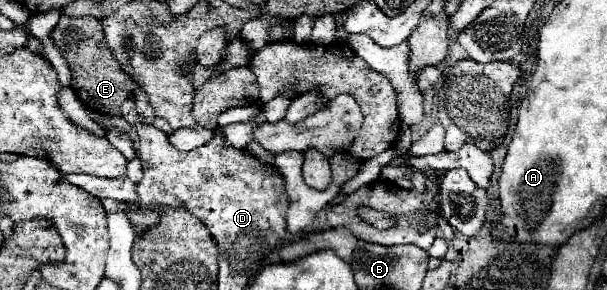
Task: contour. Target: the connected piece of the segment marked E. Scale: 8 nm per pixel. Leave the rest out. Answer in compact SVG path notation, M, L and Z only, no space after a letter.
M61 16L57 26L51 30L51 40L57 46L57 50L67 60L67 66L71 70L71 88L75 90L77 98L81 98L83 106L109 116L121 116L121 104L127 100L129 94L135 94L137 102L139 98L147 96L143 88L129 78L119 66L119 62L113 58L111 50L107 48L105 36L103 36L103 24L95 16L79 16L79 18L67 18Z

